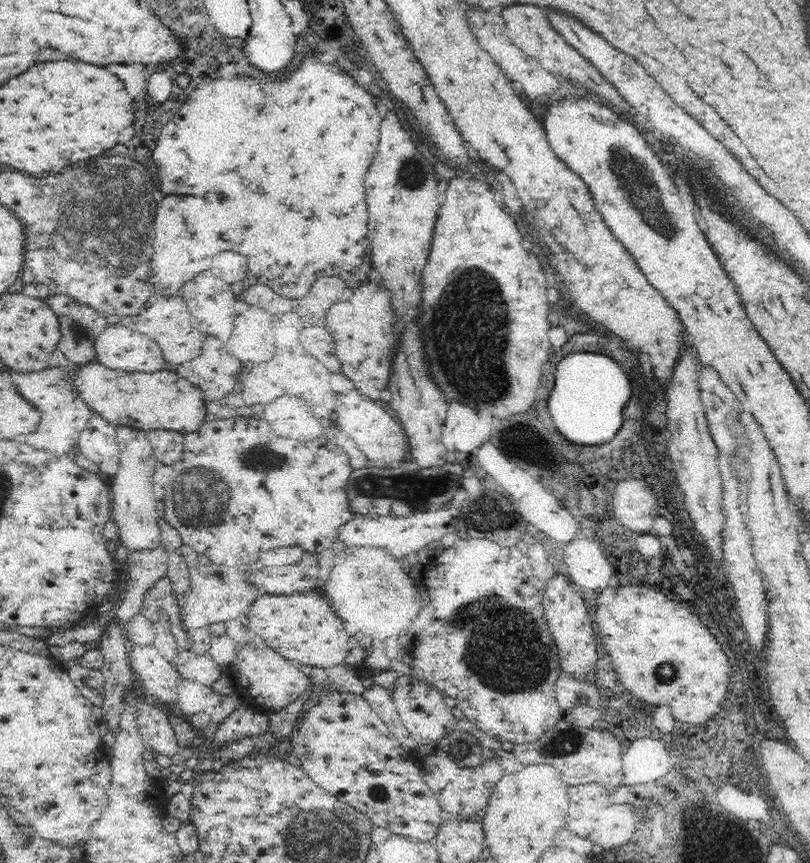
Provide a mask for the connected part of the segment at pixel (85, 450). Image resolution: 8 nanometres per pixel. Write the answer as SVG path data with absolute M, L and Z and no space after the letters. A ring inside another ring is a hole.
M94 412L87 424L88 427L78 434L79 440L75 448L78 453L87 459L89 465L97 468L100 475L109 479L119 469L120 464L120 447L116 439L116 427Z

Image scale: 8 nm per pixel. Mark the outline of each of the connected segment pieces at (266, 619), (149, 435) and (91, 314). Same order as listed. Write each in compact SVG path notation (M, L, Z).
M310 589L308 594L292 596L260 594L241 623L251 624L251 628L262 634L274 650L299 665L313 668L338 666L350 652L350 634L344 630L344 622L334 614L332 606L324 598Z
M152 429L144 432L145 441L152 447L158 464L177 465L183 461L185 433L170 429Z
M46 296L51 310L59 320L61 331L61 338L55 348L57 360L69 364L95 360L94 341L96 341L98 334L107 326L110 318L92 308L77 306L66 296Z

